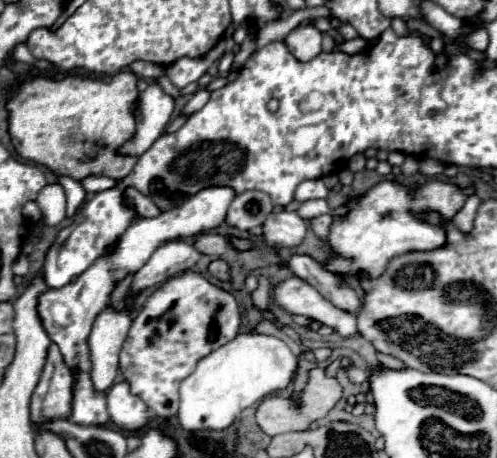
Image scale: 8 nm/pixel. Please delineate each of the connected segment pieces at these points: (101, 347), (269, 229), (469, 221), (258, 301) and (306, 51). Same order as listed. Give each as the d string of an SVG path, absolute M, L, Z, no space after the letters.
M106 306L94 320L88 336L90 348L90 380L96 392L104 394L116 380L118 354L132 324L132 312Z
M272 212L262 226L264 244L268 248L296 248L304 240L306 228L306 222L296 212Z
M470 196L466 200L464 208L456 214L454 224L456 224L456 228L460 228L460 232L464 232L464 234L472 232L472 224L474 224L474 216L476 216L478 206L480 206L480 198L478 196Z
M258 278L258 282L260 282L260 286L256 292L252 292L252 300L254 300L256 308L264 310L264 308L268 308L268 300L270 300L270 282L268 282L268 278Z
M300 24L284 38L284 42L288 50L302 62L308 62L322 52L322 32L312 24Z

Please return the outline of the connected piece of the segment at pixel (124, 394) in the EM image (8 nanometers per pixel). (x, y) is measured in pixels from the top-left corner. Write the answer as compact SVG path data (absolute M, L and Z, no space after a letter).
M126 382L114 384L106 394L106 402L110 420L118 428L136 432L148 424L148 406L130 392L130 386Z

